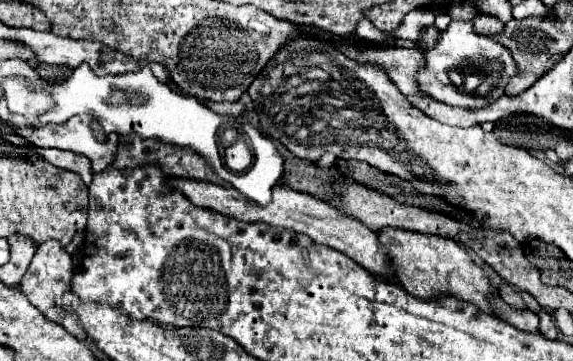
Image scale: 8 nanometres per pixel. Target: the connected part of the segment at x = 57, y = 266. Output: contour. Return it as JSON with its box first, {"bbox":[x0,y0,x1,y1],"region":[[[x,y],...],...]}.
{"bbox":[20,239,86,341],"region":[[[50,239],[50,241],[46,241],[46,243],[42,243],[38,247],[38,251],[36,251],[36,255],[34,255],[34,259],[32,259],[32,263],[30,263],[24,279],[22,279],[22,283],[20,283],[20,291],[42,313],[46,313],[46,315],[50,313],[50,319],[52,321],[60,323],[68,333],[76,335],[80,341],[86,341],[86,335],[80,329],[80,323],[78,323],[76,315],[74,313],[64,313],[62,307],[58,307],[56,301],[54,301],[58,295],[70,291],[70,277],[72,277],[72,257],[70,257],[70,253],[58,241]]]}

